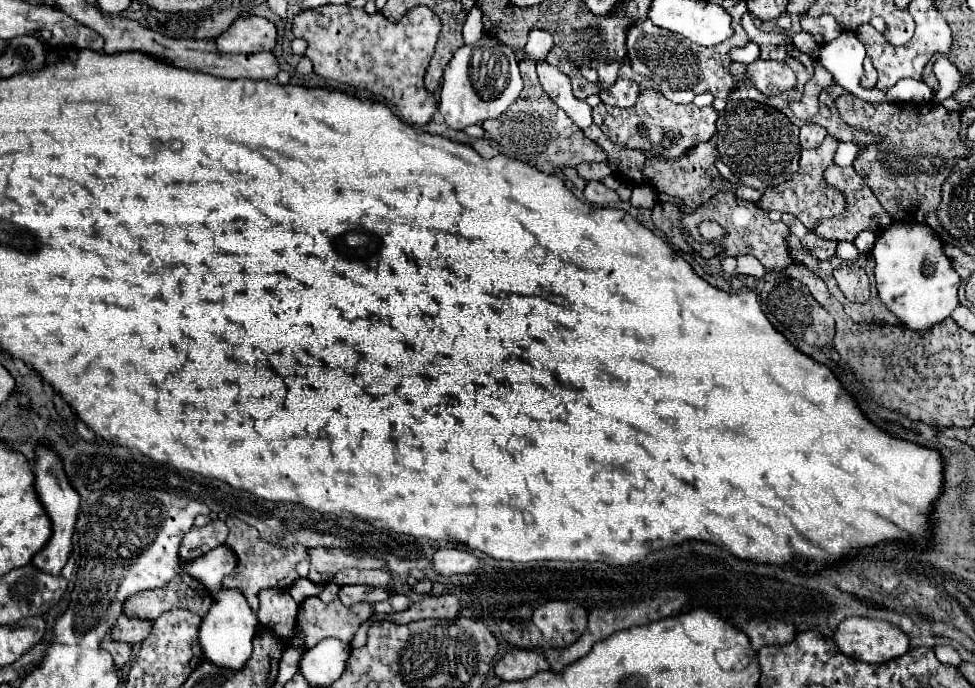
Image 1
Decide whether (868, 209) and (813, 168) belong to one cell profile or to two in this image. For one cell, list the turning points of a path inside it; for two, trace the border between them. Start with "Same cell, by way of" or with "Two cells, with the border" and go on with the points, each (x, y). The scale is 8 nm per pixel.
Two cells, with the border (812, 230), (823, 219), (840, 217), (845, 214), (845, 197), (835, 187), (827, 187), (823, 181), (825, 169), (829, 165), (835, 165)

